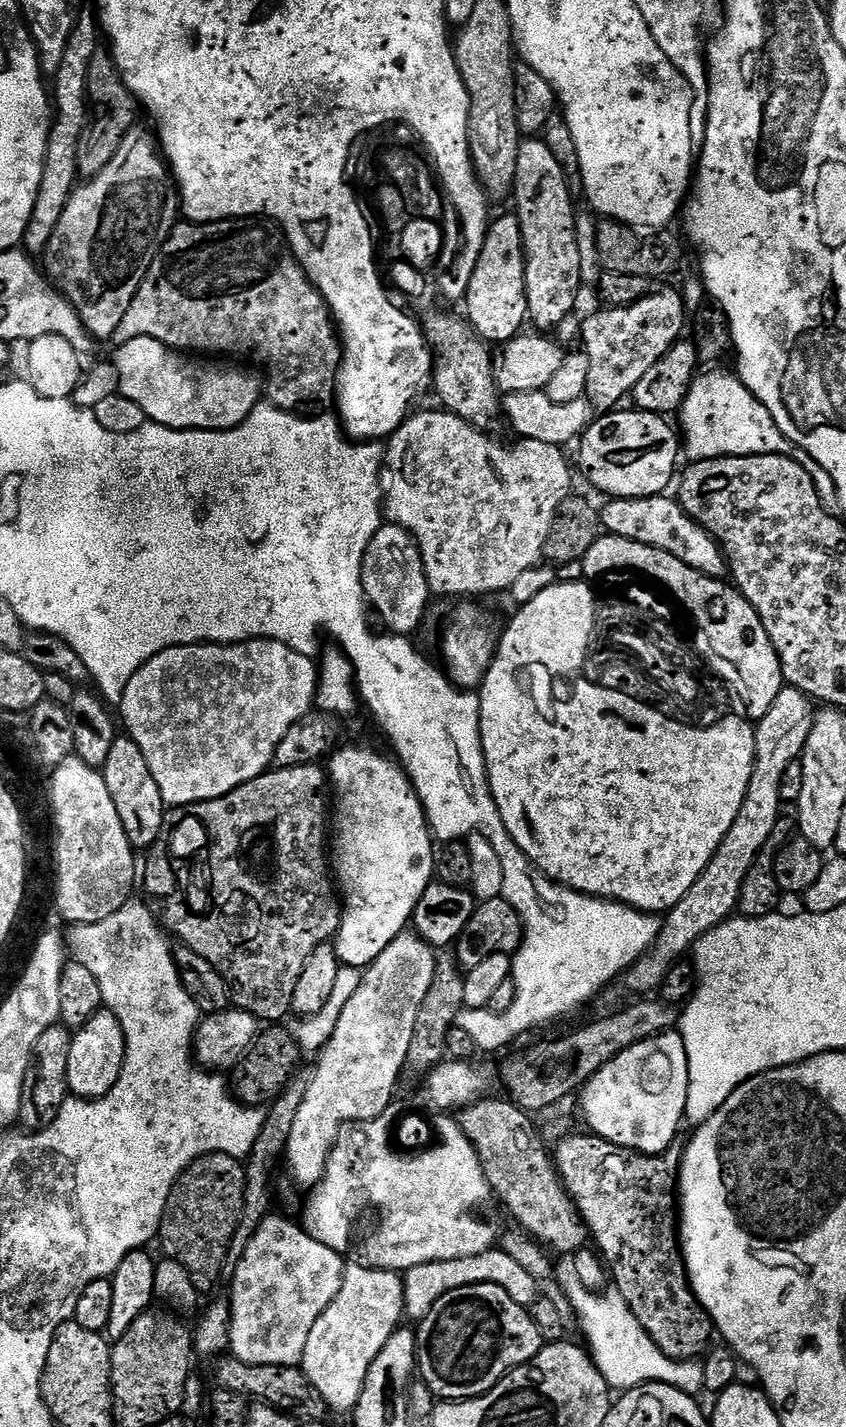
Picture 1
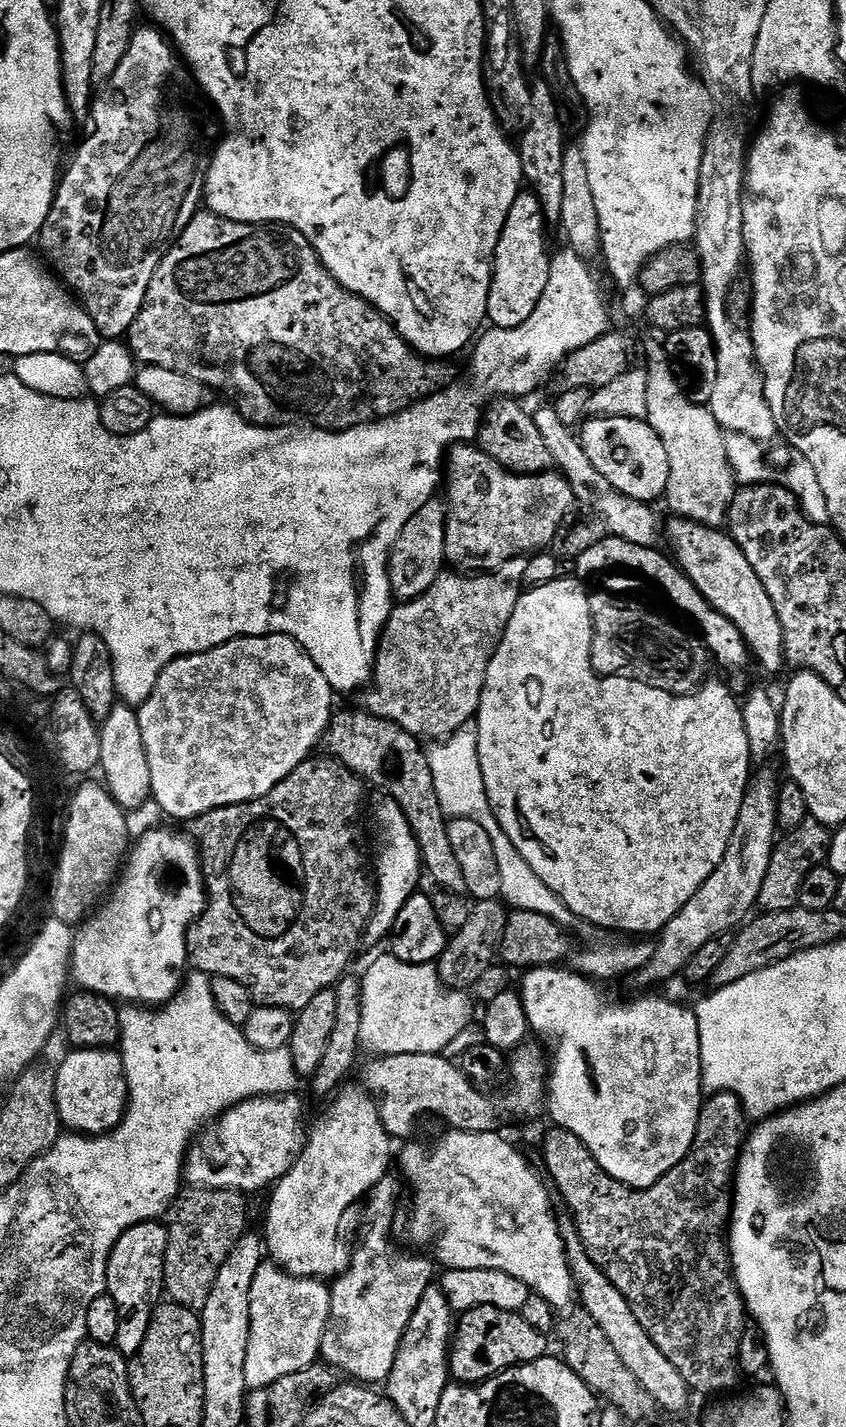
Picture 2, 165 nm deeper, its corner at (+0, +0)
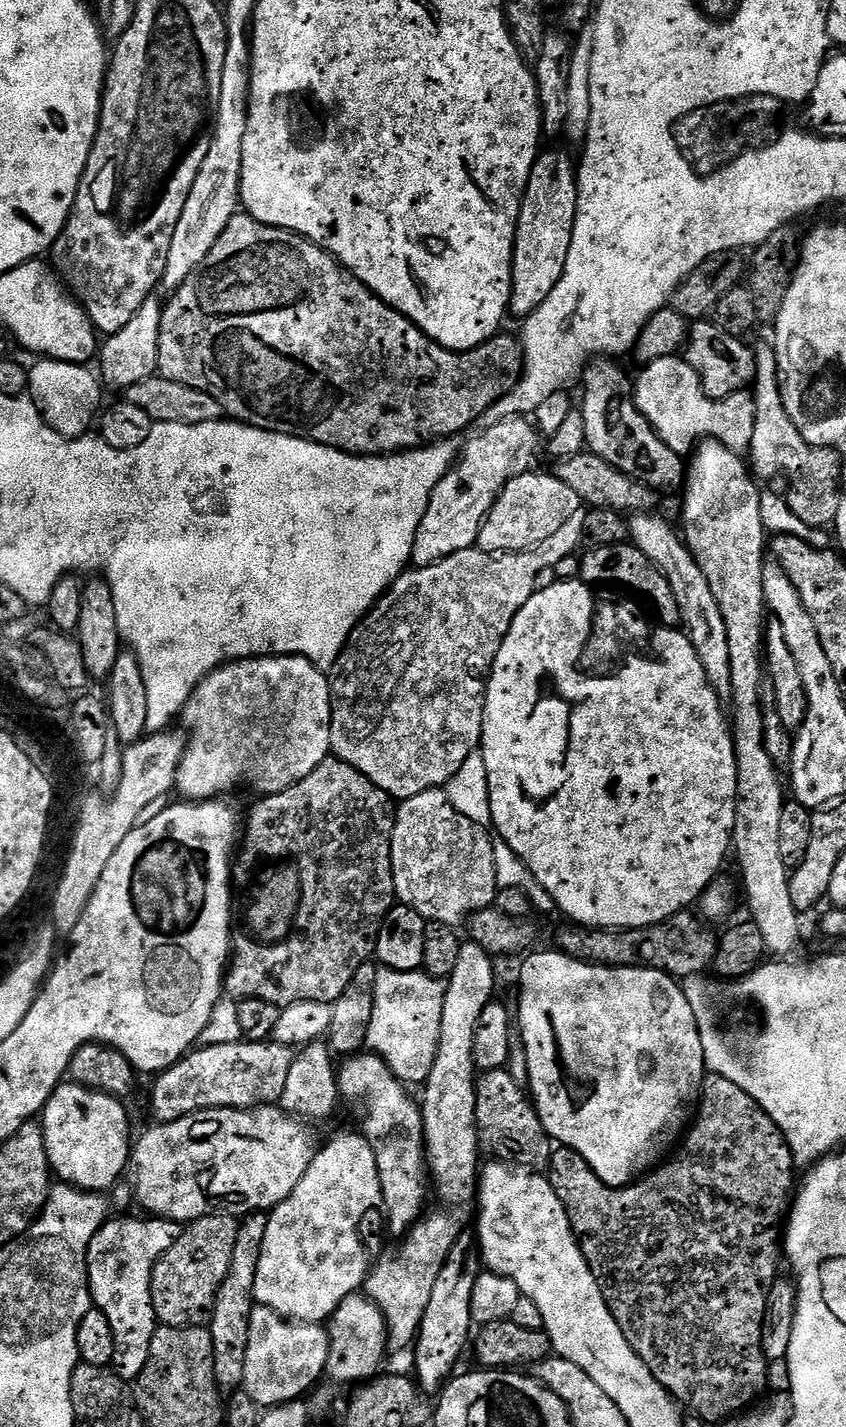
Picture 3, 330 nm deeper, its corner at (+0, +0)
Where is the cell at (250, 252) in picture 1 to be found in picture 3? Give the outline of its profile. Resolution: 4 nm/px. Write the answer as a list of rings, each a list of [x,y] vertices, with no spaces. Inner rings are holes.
[[[240,214],[233,215],[232,219],[225,227],[224,232],[217,238],[217,241],[214,242],[212,249],[206,254],[205,260],[202,261],[198,269],[189,274],[185,281],[180,284],[179,288],[173,291],[168,298],[168,305],[165,306],[164,313],[161,314],[160,320],[158,320],[160,338],[156,362],[159,375],[163,377],[163,379],[185,384],[187,388],[192,388],[196,392],[201,392],[203,396],[210,397],[212,401],[220,407],[221,413],[227,414],[231,419],[239,423],[249,424],[251,428],[261,428],[263,432],[277,432],[278,434],[286,434],[287,436],[297,436],[303,440],[313,440],[315,444],[321,444],[326,448],[337,448],[339,452],[348,452],[351,456],[387,456],[393,452],[407,452],[410,448],[427,446],[433,442],[441,441],[443,438],[448,438],[444,436],[450,436],[454,432],[460,431],[462,428],[466,427],[468,423],[474,421],[482,412],[487,413],[492,405],[512,388],[512,385],[516,383],[522,371],[522,348],[518,343],[517,337],[515,340],[512,336],[497,334],[484,344],[479,344],[477,348],[471,348],[469,352],[452,352],[450,349],[434,343],[429,336],[425,336],[424,333],[421,332],[411,320],[407,320],[401,312],[397,312],[396,309],[388,307],[383,300],[380,300],[377,296],[373,296],[355,276],[345,271],[337,261],[333,260],[332,257],[317,244],[311,243],[291,232],[286,232],[283,228],[269,228],[267,225],[260,224],[257,220],[253,220],[248,214],[243,214],[243,216],[240,216]]]

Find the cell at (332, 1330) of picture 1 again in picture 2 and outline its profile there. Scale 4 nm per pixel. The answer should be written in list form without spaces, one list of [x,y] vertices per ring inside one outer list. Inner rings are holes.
[[[395,1175],[383,1176],[372,1187],[370,1193],[372,1205],[368,1208],[368,1220],[372,1225],[369,1226],[364,1241],[357,1246],[356,1253],[354,1251],[351,1253],[347,1270],[331,1285],[332,1309],[320,1343],[323,1363],[332,1365],[337,1372],[365,1386],[380,1386],[387,1381],[388,1375],[394,1370],[394,1358],[400,1349],[406,1326],[410,1326],[410,1318],[414,1310],[418,1310],[418,1302],[422,1302],[422,1294],[426,1294],[426,1290],[433,1283],[433,1261],[429,1257],[428,1261],[424,1257],[427,1255],[424,1254],[411,1256],[408,1252],[400,1252],[399,1246],[391,1240],[392,1219],[396,1216],[396,1195],[400,1192],[400,1184],[402,1188],[401,1177]]]

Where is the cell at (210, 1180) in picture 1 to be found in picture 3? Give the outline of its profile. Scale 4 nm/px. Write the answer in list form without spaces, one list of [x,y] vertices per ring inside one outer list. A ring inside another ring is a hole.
[[[221,1214],[219,1216],[203,1216],[200,1220],[193,1220],[187,1225],[188,1228],[179,1233],[176,1241],[168,1250],[166,1250],[156,1264],[152,1268],[152,1296],[153,1309],[156,1312],[157,1321],[161,1325],[170,1328],[198,1328],[207,1325],[212,1318],[212,1309],[216,1307],[216,1294],[220,1291],[220,1283],[228,1277],[228,1267],[232,1261],[232,1251],[236,1245],[236,1230],[238,1227],[237,1217]]]

